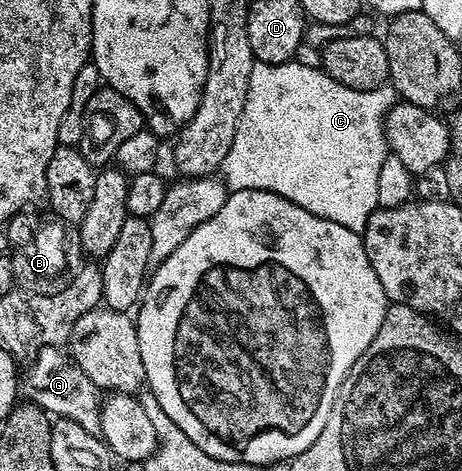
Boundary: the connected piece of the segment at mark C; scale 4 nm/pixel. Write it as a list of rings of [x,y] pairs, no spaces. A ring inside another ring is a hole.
[[[257,62],[251,71],[249,94],[245,98],[245,110],[237,122],[237,134],[233,134],[233,146],[229,146],[229,154],[225,154],[221,179],[231,192],[254,188],[276,192],[315,216],[361,234],[379,207],[377,177],[381,174],[381,162],[385,162],[389,155],[383,120],[396,100],[397,93],[390,86],[368,92],[353,90],[329,78],[322,67],[310,69],[294,62]]]

